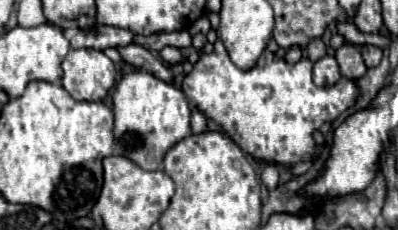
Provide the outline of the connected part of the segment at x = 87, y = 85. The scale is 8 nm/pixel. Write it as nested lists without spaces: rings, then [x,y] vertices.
[[[70,50],[62,68],[62,86],[74,100],[102,100],[116,82],[114,62],[100,50]]]

